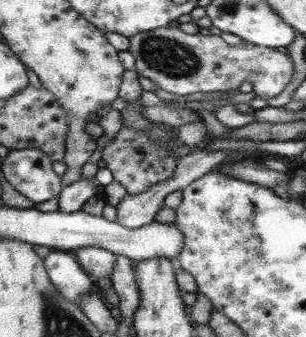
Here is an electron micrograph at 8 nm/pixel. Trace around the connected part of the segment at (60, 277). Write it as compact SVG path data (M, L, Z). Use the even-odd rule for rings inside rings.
M50 250L44 257L43 263L54 288L78 308L77 300L80 295L85 295L90 291L101 293L96 286L96 281L82 270L74 256L70 257L65 251Z

